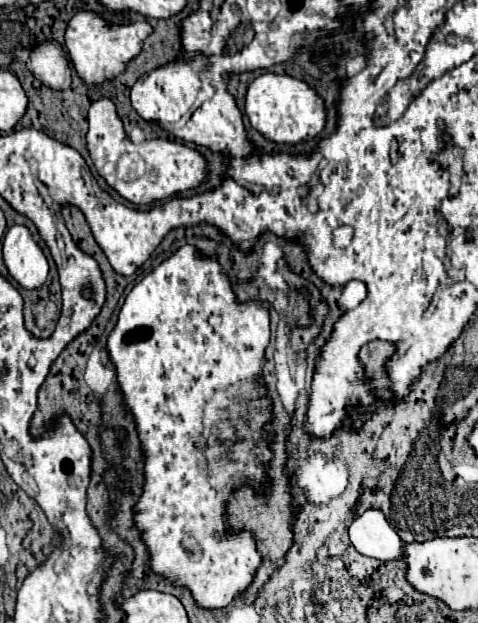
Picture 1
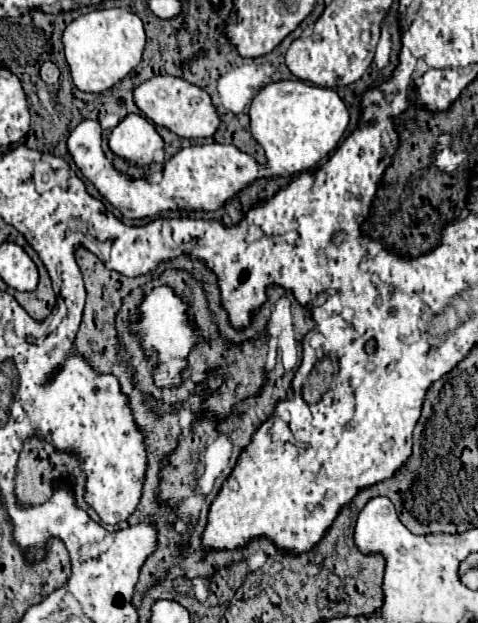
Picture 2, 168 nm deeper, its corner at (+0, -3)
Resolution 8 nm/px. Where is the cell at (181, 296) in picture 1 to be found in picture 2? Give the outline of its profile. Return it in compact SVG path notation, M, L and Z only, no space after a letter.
M156 287L150 295L144 297L140 305L142 317L136 325L132 325L132 331L140 337L148 357L158 359L158 369L154 371L154 379L160 387L172 387L180 383L180 371L186 367L186 355L200 339L198 329L188 321L186 309L188 309L186 303L180 297L176 297L170 287Z

